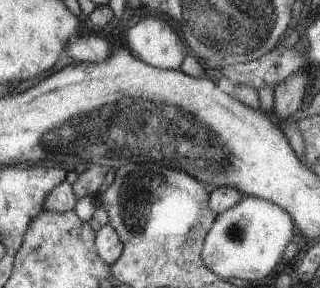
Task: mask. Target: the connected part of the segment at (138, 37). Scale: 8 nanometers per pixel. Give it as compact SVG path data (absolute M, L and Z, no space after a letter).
M145 17L129 28L125 43L143 63L165 70L179 70L187 55L177 31L155 17Z

